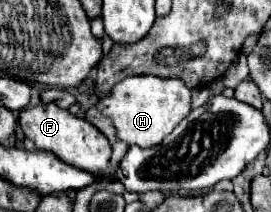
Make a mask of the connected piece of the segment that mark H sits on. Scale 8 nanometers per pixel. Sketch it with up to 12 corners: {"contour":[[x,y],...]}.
{"contour":[[129,75],[103,95],[117,139],[159,145],[191,111],[179,79]]}

